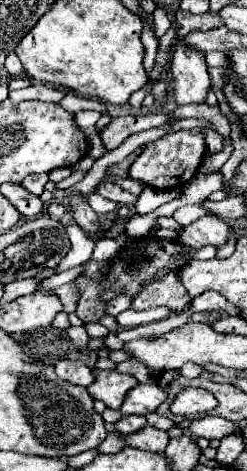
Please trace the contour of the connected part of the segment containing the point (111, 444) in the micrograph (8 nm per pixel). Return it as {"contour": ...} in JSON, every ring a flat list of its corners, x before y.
{"contour":[[114,430,114,432,110,432,108,438,98,446,98,450,104,452,104,454,116,454,116,452,120,452,120,450,126,448,126,446,128,446,126,436,120,434,118,430]]}

